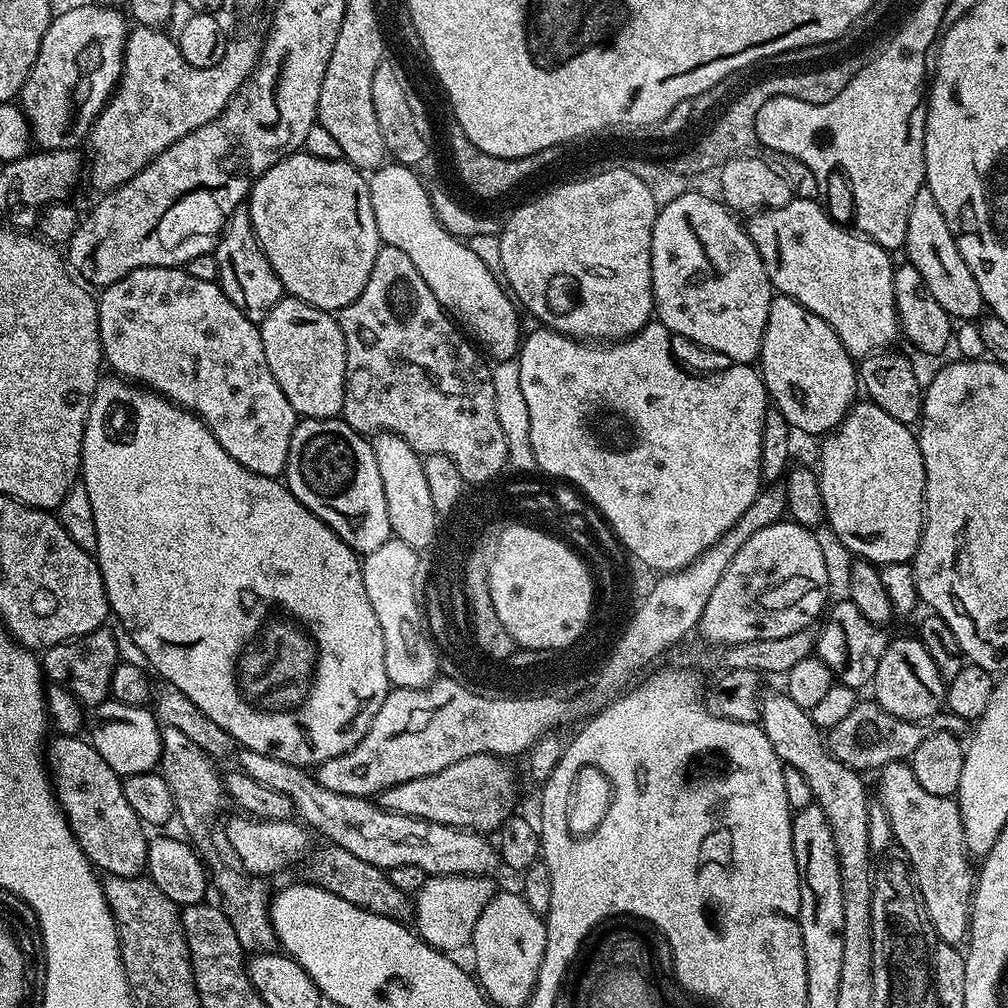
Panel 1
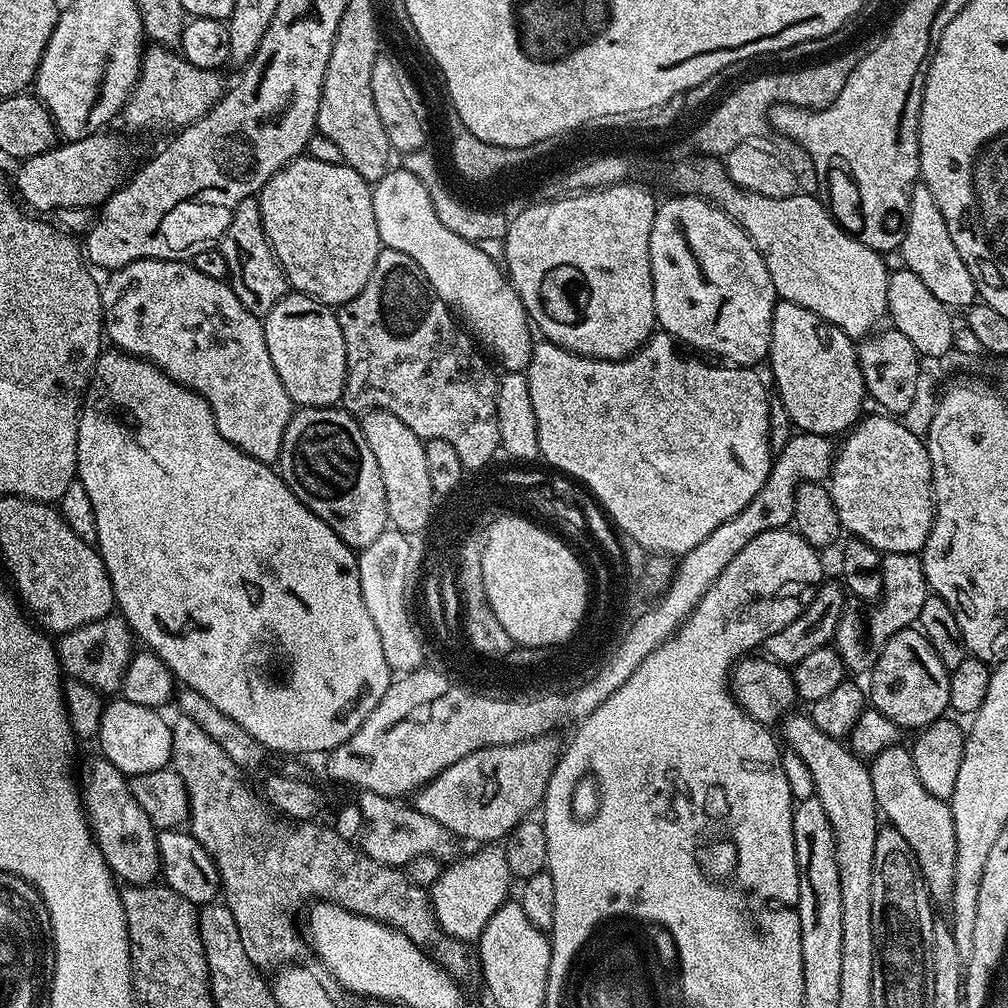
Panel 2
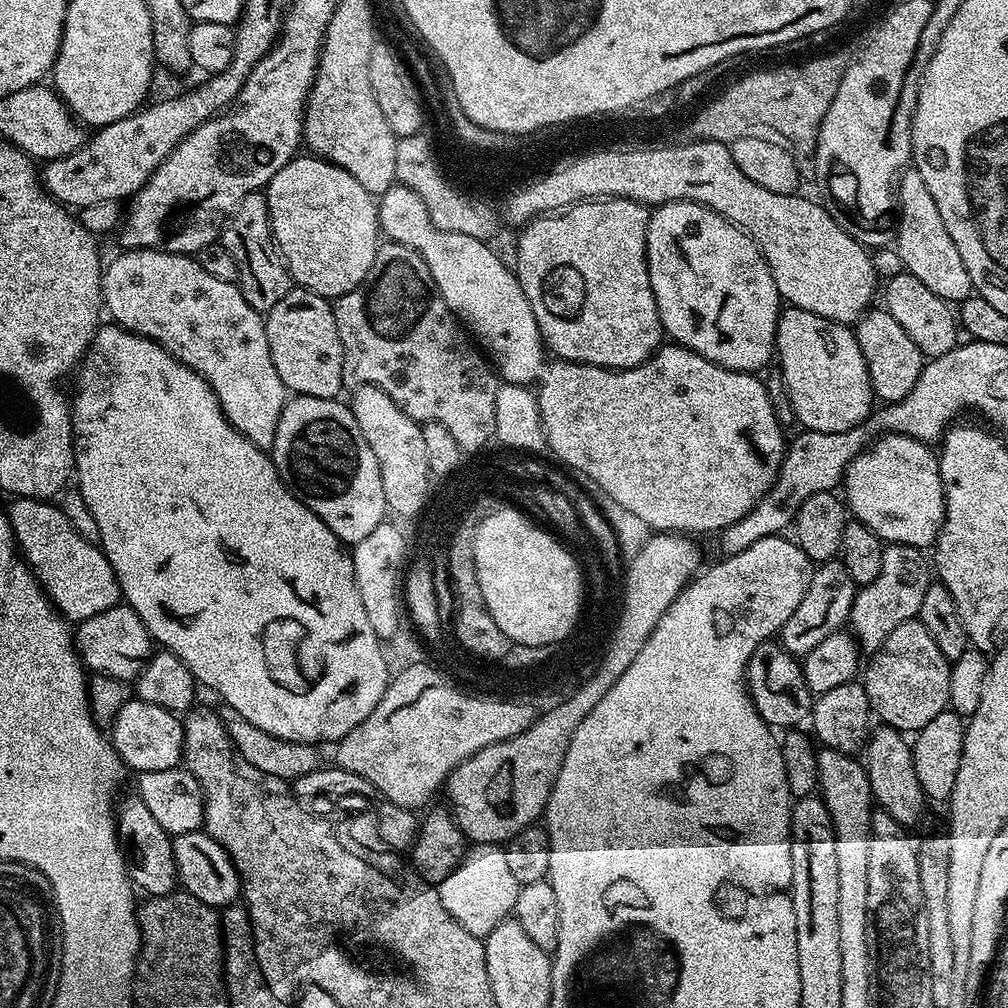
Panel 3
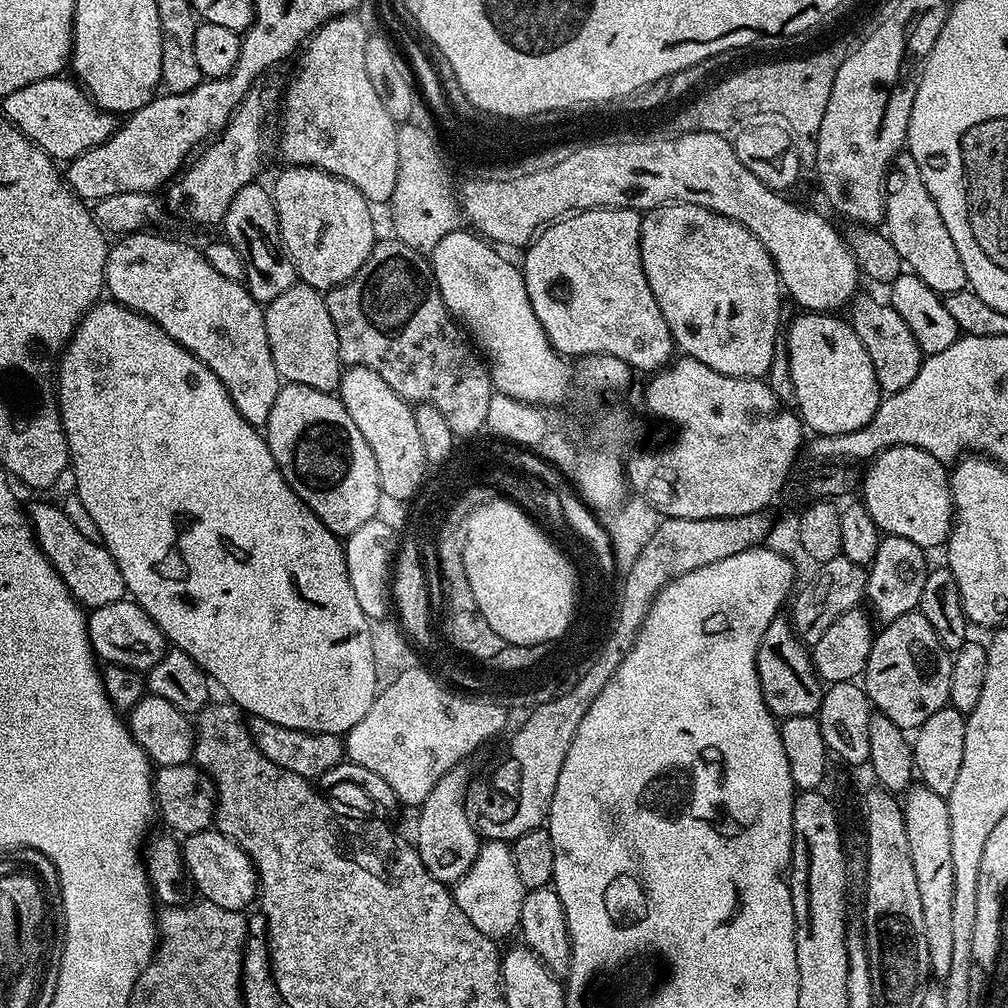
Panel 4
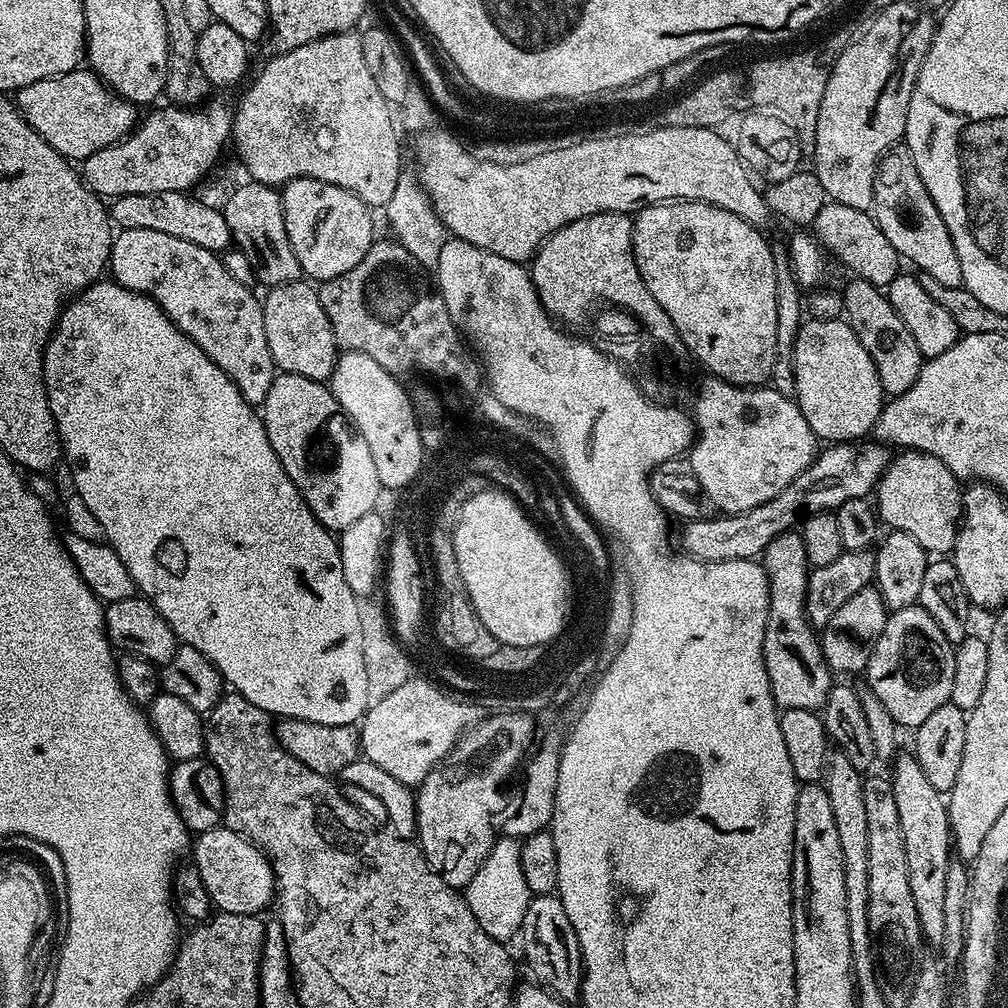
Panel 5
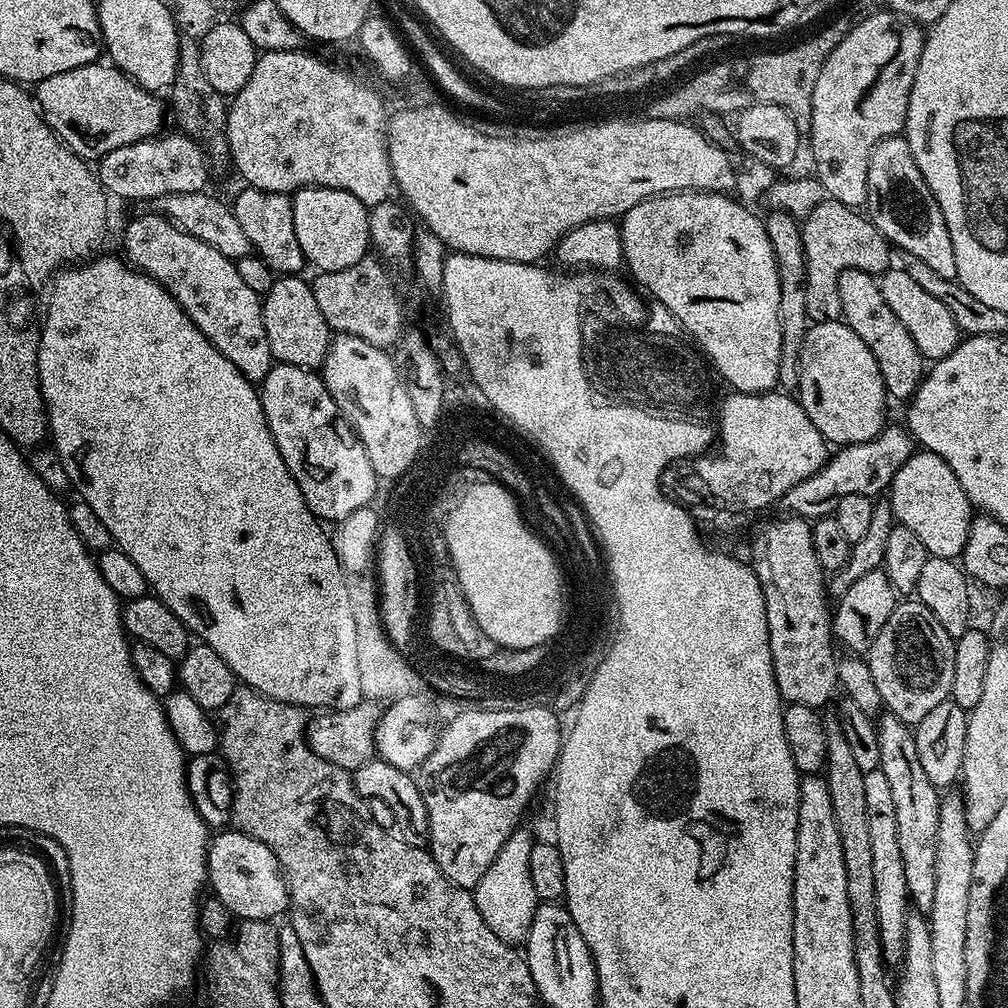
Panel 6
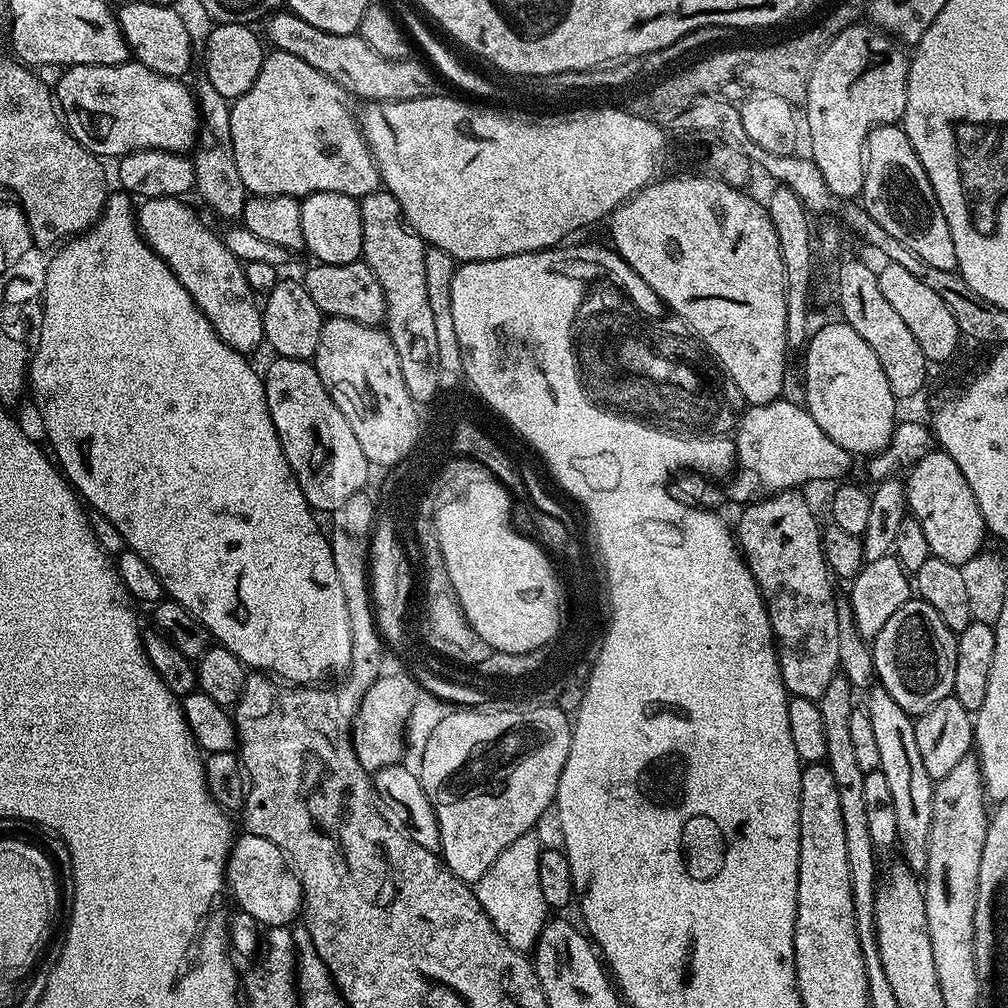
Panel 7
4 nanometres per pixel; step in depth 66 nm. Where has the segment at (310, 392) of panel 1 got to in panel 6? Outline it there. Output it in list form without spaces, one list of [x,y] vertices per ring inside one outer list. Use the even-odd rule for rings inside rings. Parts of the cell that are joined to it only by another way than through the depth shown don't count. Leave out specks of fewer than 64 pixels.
[[[280,274],[273,279],[270,290],[262,298],[264,325],[268,345],[279,363],[316,370],[328,353],[330,329],[326,318],[322,318],[322,310],[318,310],[311,283],[304,278],[300,274]]]

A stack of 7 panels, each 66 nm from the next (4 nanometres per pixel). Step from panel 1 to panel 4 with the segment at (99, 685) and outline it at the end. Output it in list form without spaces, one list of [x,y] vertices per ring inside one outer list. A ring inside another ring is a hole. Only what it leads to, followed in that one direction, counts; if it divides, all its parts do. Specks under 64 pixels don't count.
[[[125,598],[110,602],[110,606],[98,606],[87,613],[87,618],[88,641],[105,665],[131,668],[144,674],[164,657],[166,641],[162,630],[135,600]]]

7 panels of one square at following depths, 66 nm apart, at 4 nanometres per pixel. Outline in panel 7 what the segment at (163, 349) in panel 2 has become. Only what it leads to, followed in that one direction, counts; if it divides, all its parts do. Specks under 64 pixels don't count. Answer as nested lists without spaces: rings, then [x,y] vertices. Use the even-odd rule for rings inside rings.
[[[163,196],[144,200],[136,213],[136,223],[140,235],[160,255],[162,262],[166,262],[166,266],[170,266],[170,270],[178,278],[178,282],[182,282],[182,286],[186,286],[186,292],[190,294],[190,298],[194,298],[194,302],[200,307],[202,314],[206,314],[210,326],[214,326],[218,338],[222,338],[222,342],[226,342],[226,346],[230,346],[236,352],[252,354],[259,344],[265,343],[264,313],[258,303],[257,293],[252,292],[250,282],[246,282],[244,264],[234,254],[230,254],[230,250],[217,233],[215,236],[200,221],[199,214],[187,204],[188,202],[187,199],[179,196]]]

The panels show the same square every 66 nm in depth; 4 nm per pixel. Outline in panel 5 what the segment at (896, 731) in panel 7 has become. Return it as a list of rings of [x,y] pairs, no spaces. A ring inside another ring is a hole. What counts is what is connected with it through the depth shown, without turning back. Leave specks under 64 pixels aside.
[[[901,751],[899,755],[895,757],[894,763],[891,765],[892,772],[890,771],[890,779],[894,786],[894,799],[898,801],[898,822],[902,822],[902,842],[906,842],[906,867],[910,870],[910,894],[914,897],[914,907],[918,909],[918,922],[920,923],[920,929],[924,935],[925,941],[929,945],[933,944],[936,950],[943,949],[944,935],[946,934],[946,912],[942,910],[944,899],[946,898],[946,874],[948,873],[948,865],[950,863],[950,849],[953,847],[952,842],[952,828],[948,825],[948,805],[945,797],[938,790],[934,790],[934,786],[930,786],[930,782],[926,778],[926,773],[922,770],[922,766],[918,766],[915,755],[911,751]]]

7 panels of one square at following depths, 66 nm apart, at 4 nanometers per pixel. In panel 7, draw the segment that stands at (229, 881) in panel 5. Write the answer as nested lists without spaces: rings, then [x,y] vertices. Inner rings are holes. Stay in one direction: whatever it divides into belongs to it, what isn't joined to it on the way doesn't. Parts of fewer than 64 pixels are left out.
[[[241,835],[235,841],[230,857],[230,888],[236,891],[235,907],[254,918],[265,929],[283,928],[301,915],[304,907],[304,891],[300,878],[290,867],[290,861],[270,838]]]

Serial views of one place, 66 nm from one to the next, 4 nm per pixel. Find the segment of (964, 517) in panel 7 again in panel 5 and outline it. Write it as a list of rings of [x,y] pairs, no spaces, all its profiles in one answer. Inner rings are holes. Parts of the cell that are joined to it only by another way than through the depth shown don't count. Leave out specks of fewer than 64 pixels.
[[[904,450],[891,461],[874,491],[874,507],[889,529],[910,534],[929,554],[951,553],[962,519],[962,484],[938,458]]]

